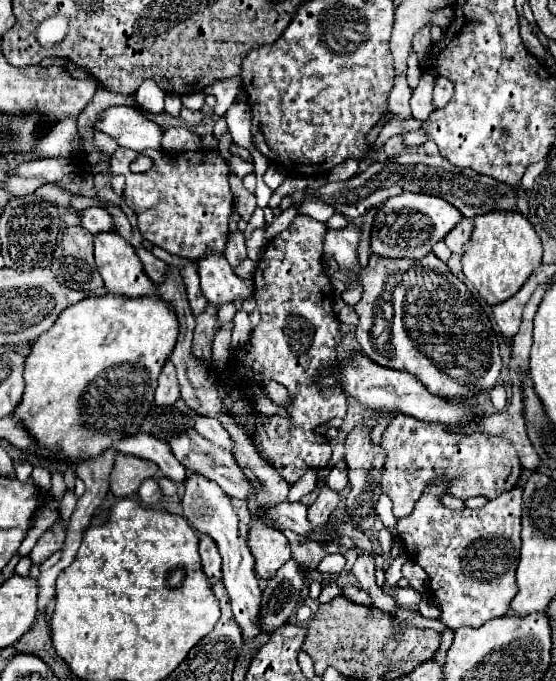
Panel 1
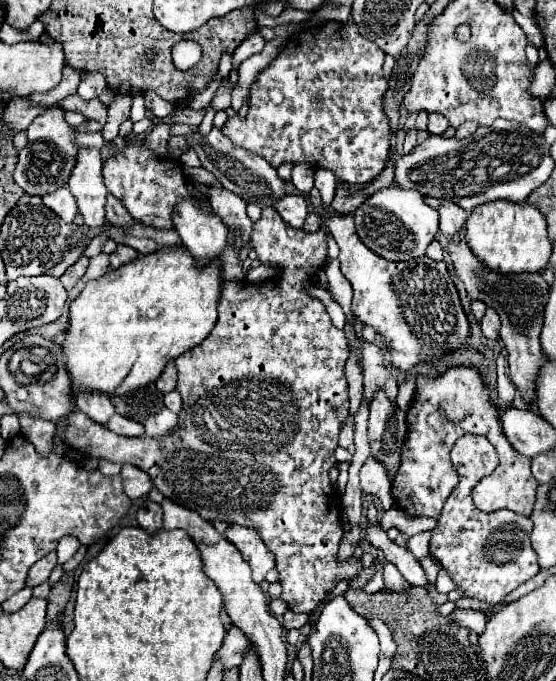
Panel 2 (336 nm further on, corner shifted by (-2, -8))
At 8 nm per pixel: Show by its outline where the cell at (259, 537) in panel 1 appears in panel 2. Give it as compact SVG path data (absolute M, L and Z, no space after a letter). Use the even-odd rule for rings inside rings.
M233 524L225 532L225 538L243 554L243 560L251 566L253 580L257 584L263 582L265 580L265 574L275 568L275 556L269 552L269 548L257 536L257 532L253 532L253 528L249 530L245 526Z

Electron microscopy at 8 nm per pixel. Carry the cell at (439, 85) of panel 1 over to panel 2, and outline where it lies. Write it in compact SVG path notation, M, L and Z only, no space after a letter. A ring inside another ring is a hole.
M429 112L429 126L427 126L427 130L431 134L443 134L447 130L447 126L449 126L449 122L445 120L445 116L441 116L437 112Z

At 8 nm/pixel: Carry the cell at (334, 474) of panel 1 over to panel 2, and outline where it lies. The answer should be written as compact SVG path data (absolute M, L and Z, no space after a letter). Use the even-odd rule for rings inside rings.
M367 458L365 464L359 470L359 478L361 478L361 488L363 494L373 494L381 500L383 508L389 510L393 506L391 500L391 482L387 478L387 470L383 468L381 462L377 462L375 458Z

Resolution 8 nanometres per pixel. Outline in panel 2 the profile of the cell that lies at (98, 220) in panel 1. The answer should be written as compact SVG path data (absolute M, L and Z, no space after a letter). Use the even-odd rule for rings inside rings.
M59 188L59 190L51 192L51 194L45 194L43 204L47 208L51 208L57 216L61 216L61 220L65 220L67 224L75 222L77 214L79 214L77 202L73 200L73 194L69 192L69 188Z

